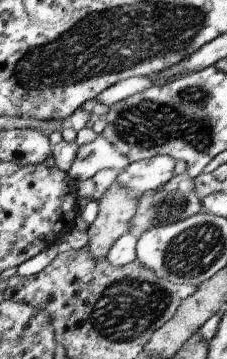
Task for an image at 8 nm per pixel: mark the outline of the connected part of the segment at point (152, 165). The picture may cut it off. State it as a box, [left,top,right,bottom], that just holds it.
[116,155,176,194]

